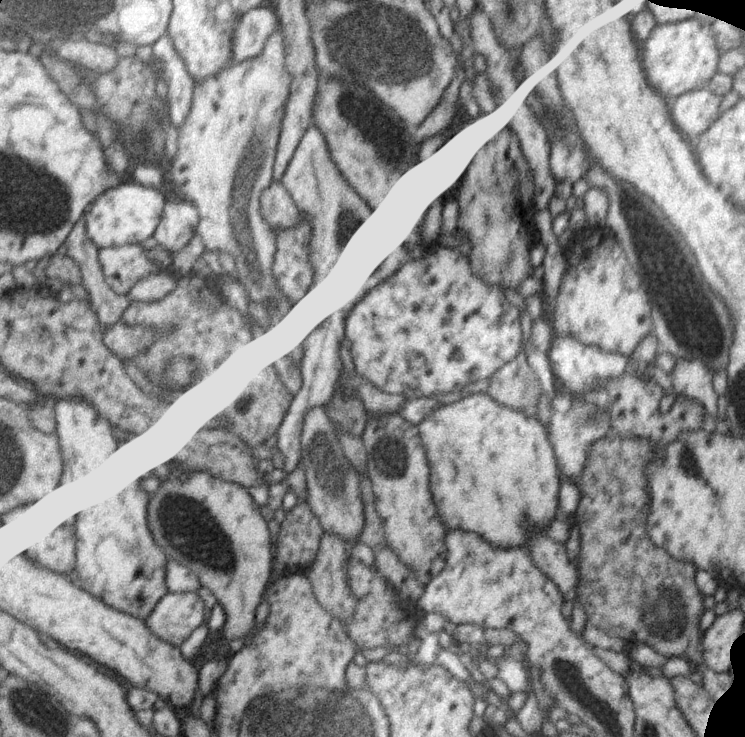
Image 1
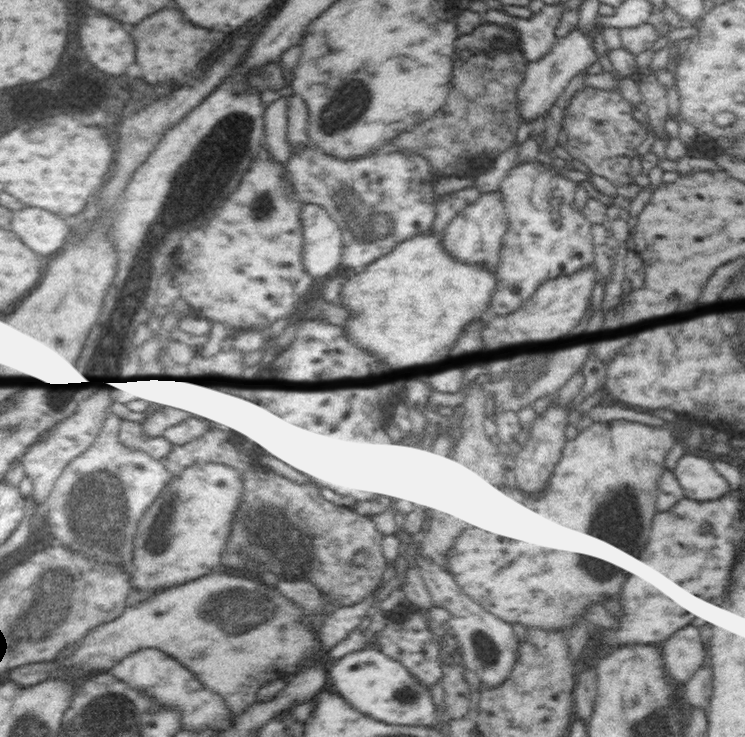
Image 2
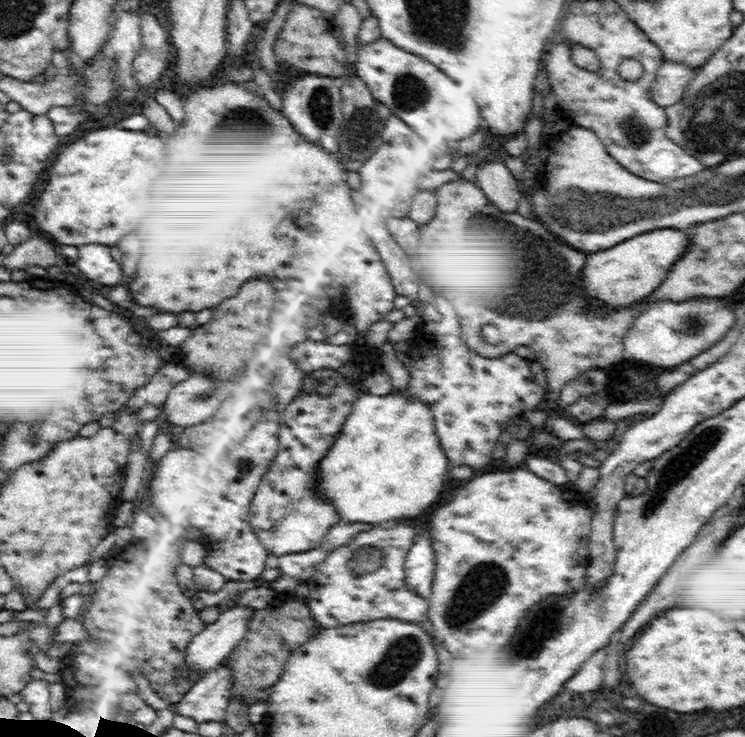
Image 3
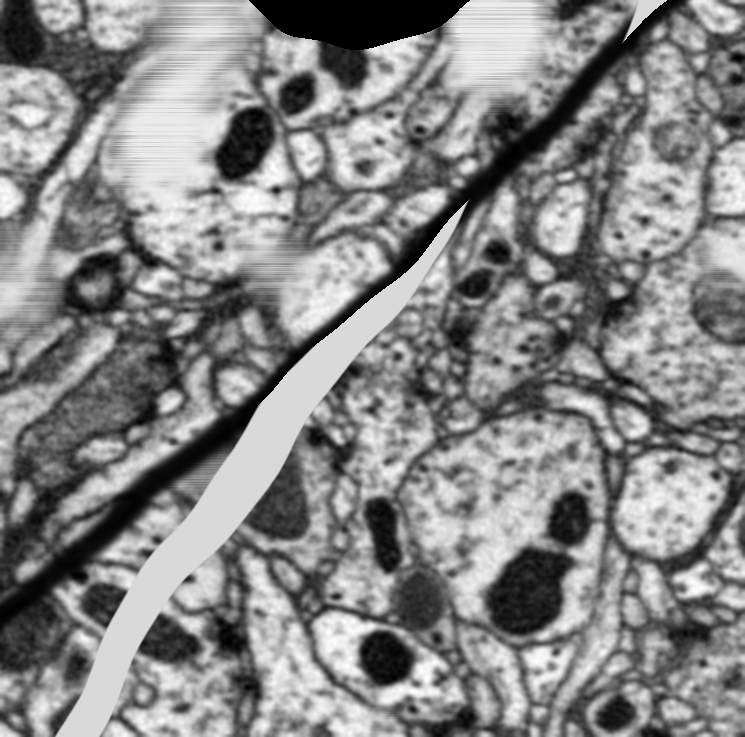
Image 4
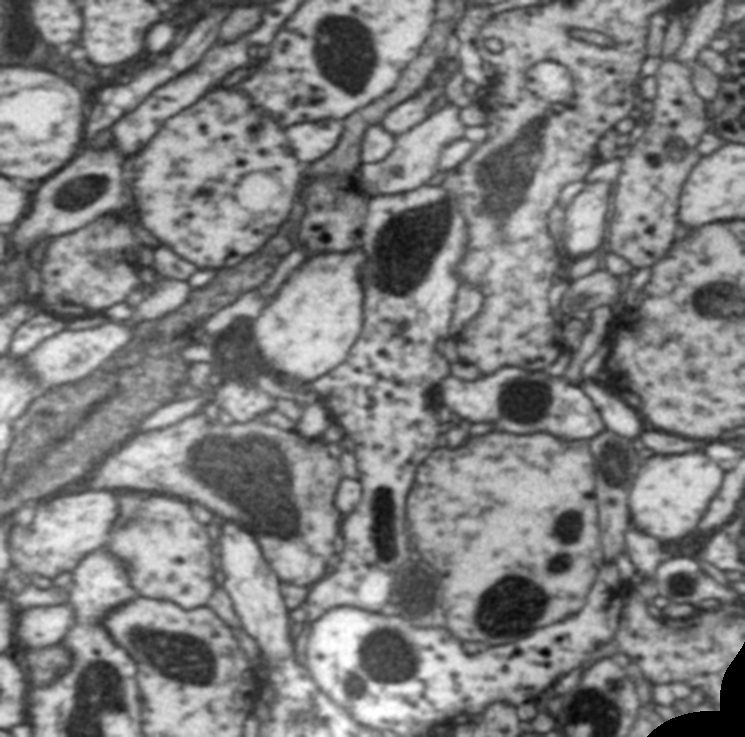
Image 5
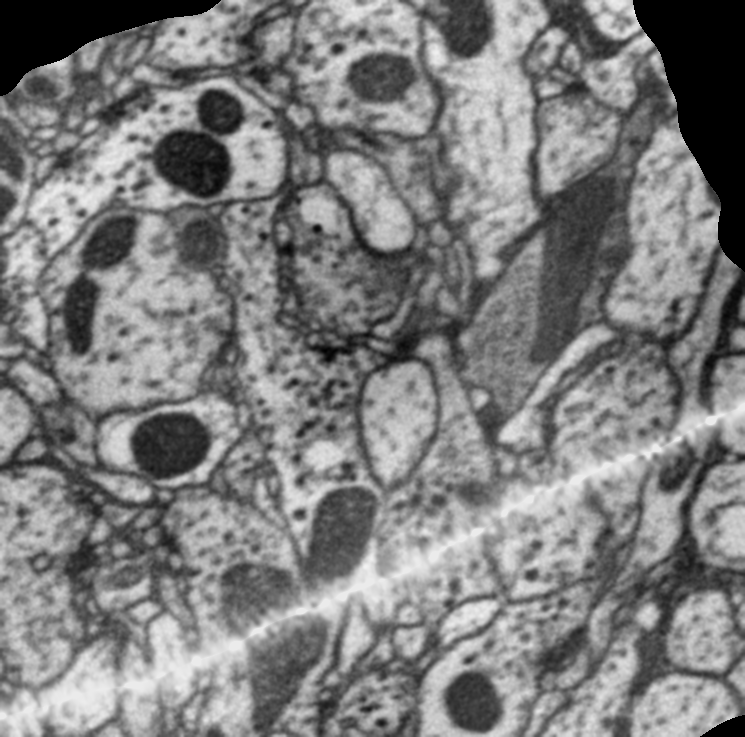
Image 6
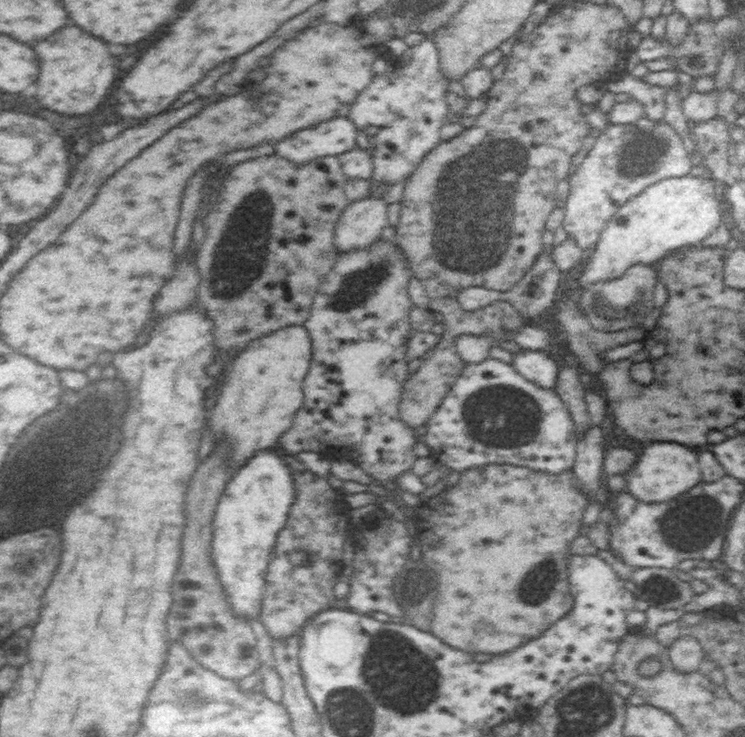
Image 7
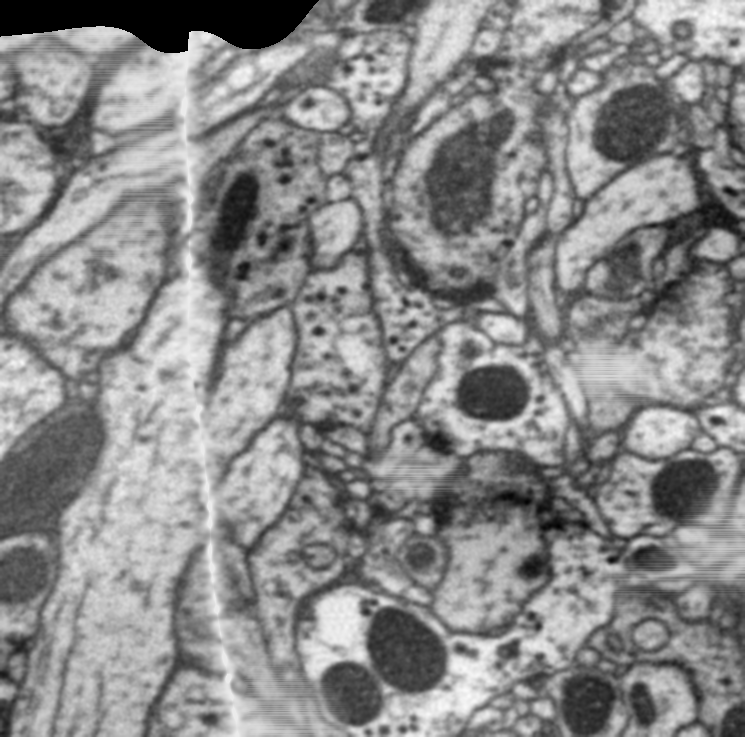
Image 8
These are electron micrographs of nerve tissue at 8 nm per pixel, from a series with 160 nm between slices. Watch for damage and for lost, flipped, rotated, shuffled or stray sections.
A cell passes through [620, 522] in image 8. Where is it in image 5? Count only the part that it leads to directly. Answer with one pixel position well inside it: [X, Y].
[722, 506]

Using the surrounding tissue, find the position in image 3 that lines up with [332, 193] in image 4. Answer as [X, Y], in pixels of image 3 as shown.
[392, 547]

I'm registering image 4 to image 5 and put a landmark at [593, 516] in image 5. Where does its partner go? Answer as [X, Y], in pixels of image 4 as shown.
[590, 512]

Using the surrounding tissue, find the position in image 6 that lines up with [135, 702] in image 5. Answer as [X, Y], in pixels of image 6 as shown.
[420, 25]

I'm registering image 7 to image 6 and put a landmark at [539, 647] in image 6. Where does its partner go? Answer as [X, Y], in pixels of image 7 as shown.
[243, 104]

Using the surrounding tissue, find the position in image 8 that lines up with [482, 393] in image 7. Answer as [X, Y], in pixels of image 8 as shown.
[478, 369]

